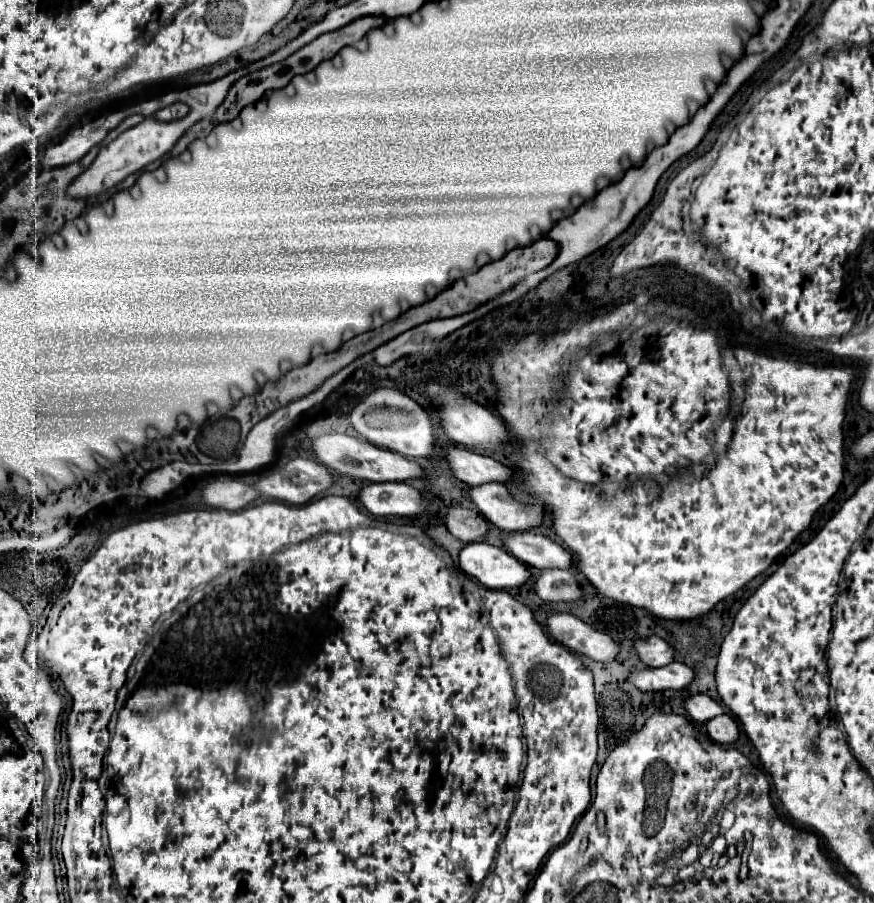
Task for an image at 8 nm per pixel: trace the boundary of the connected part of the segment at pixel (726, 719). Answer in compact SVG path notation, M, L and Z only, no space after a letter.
M729 714L713 716L711 720L705 722L705 730L707 730L709 738L717 744L733 744L739 736L739 728Z

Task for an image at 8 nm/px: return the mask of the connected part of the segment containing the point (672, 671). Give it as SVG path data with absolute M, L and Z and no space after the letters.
M671 662L663 668L645 668L633 670L627 676L627 682L641 692L661 692L667 688L681 690L693 680L693 670L681 662Z

